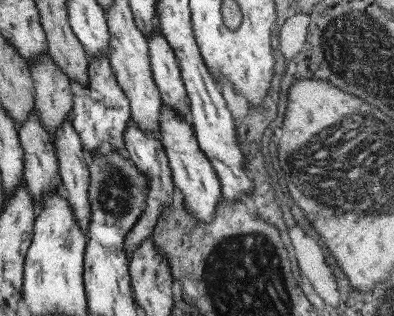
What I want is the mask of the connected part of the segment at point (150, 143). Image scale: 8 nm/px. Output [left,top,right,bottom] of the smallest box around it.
[122,118,177,256]

